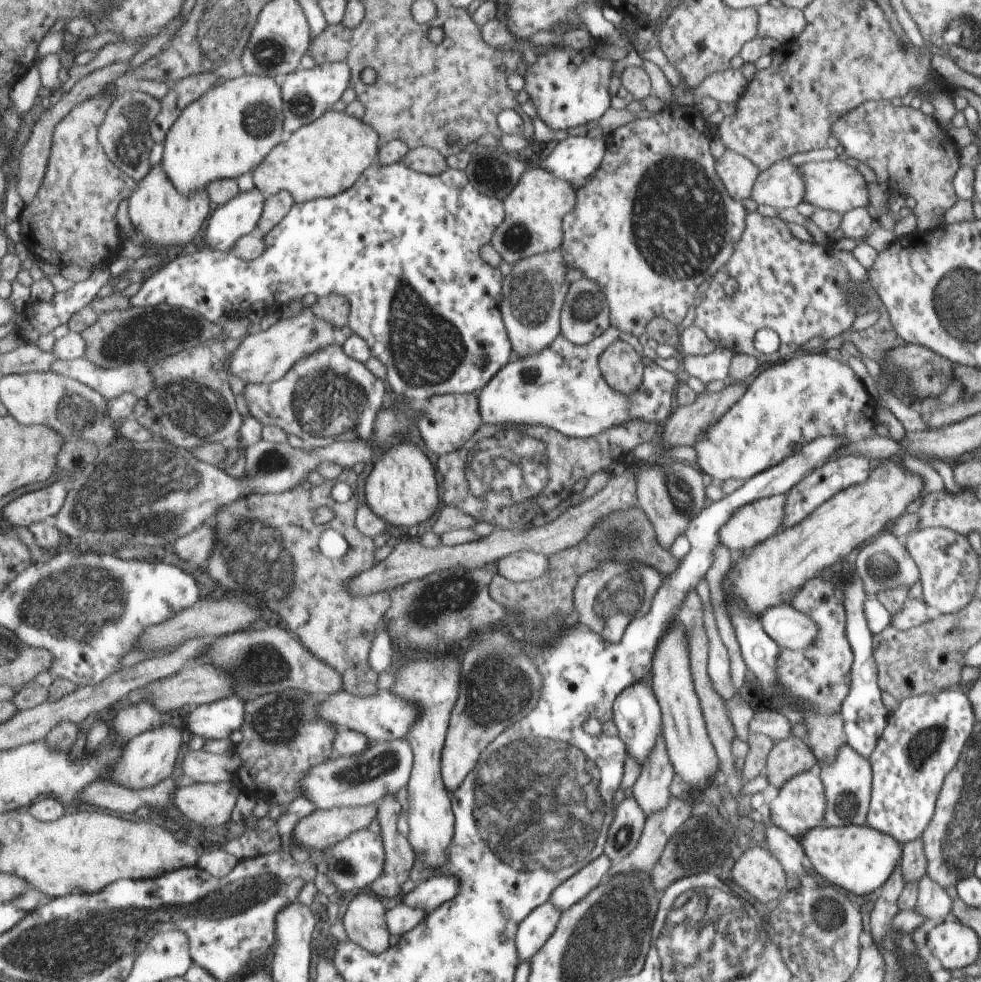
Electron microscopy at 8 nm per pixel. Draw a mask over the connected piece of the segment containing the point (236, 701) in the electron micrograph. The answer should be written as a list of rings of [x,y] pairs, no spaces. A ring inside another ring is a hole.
[[[238,694],[226,697],[215,703],[208,703],[187,711],[187,726],[192,736],[202,736],[207,741],[229,739],[236,730],[241,730],[245,723],[248,702]]]

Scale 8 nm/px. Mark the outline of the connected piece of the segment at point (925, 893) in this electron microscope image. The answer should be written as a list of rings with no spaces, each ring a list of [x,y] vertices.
[[[927,874],[918,880],[918,884],[919,895],[914,909],[927,918],[927,925],[932,927],[949,919],[953,900],[946,889]]]

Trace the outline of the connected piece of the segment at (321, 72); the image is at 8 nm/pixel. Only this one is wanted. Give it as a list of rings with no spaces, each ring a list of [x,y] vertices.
[[[346,61],[316,65],[310,70],[300,69],[282,79],[285,92],[285,130],[287,136],[321,119],[334,104],[342,100],[352,80],[352,68]]]

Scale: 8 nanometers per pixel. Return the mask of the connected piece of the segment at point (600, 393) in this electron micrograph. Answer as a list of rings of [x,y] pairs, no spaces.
[[[611,326],[592,343],[577,345],[560,335],[540,354],[516,357],[478,392],[482,420],[498,427],[503,424],[542,425],[578,440],[625,425],[632,419],[666,424],[675,409],[673,394],[682,374],[671,373],[670,368],[662,368],[658,360],[652,361],[641,354],[645,370],[640,391],[624,394],[614,390],[601,372],[600,356],[608,343],[616,338],[638,345],[639,336],[628,335]]]

